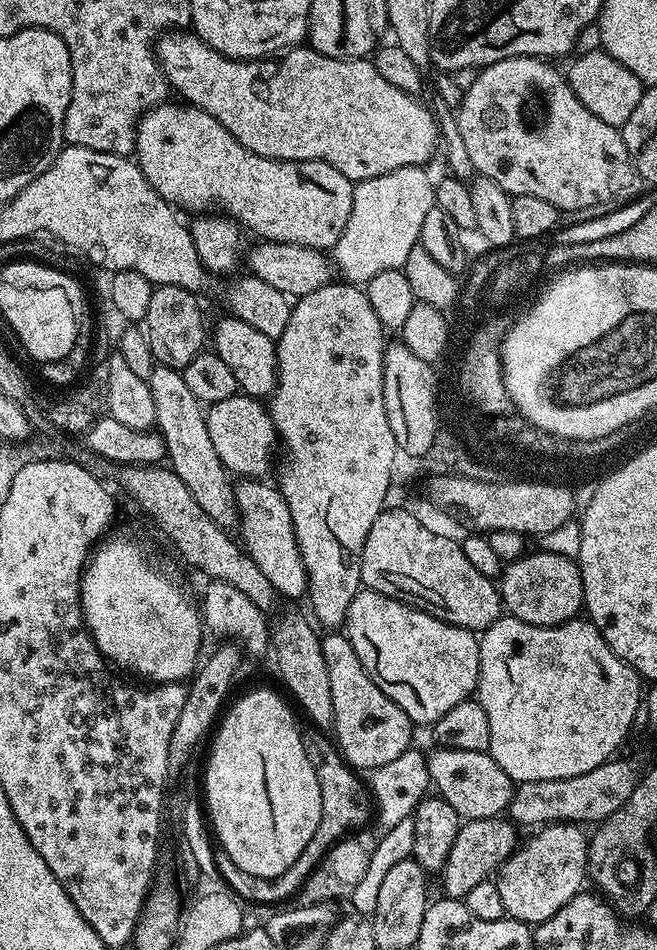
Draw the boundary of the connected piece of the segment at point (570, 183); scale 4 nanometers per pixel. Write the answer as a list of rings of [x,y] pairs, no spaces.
[[[515,56],[509,60],[499,60],[489,64],[487,68],[481,68],[480,77],[465,91],[464,100],[455,113],[458,131],[462,134],[467,153],[470,154],[470,162],[473,169],[481,176],[494,178],[494,182],[498,182],[498,186],[502,186],[502,190],[506,190],[509,196],[530,194],[530,198],[542,198],[542,202],[550,202],[550,206],[559,208],[561,213],[564,214],[580,212],[583,208],[596,208],[599,204],[604,204],[607,200],[614,199],[619,192],[630,191],[632,183],[637,182],[638,175],[633,167],[631,155],[623,144],[621,129],[614,126],[606,126],[606,122],[602,122],[602,118],[594,118],[594,114],[590,114],[590,110],[586,110],[586,106],[582,106],[582,102],[578,102],[578,98],[570,91],[565,77],[561,73],[559,76],[548,64],[551,63],[545,62],[540,58]]]

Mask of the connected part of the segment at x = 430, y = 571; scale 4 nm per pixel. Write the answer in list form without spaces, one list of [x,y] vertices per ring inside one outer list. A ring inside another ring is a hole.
[[[388,506],[374,518],[360,555],[360,582],[367,591],[401,600],[459,628],[483,630],[502,615],[497,585],[470,566],[463,543],[431,532],[404,508]]]

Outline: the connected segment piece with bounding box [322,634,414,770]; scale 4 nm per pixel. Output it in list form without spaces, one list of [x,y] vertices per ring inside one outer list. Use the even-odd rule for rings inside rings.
[[[325,635],[322,640],[322,654],[326,658],[330,674],[331,727],[336,728],[334,740],[353,769],[371,770],[386,766],[386,762],[394,762],[398,754],[413,747],[412,719],[372,681],[358,654],[354,654],[354,646],[348,641],[347,635]]]

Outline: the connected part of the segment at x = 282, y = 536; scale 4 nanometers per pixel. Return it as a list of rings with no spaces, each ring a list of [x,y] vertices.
[[[244,478],[239,481],[241,484],[234,488],[234,508],[240,511],[240,536],[239,543],[250,559],[261,568],[262,574],[271,582],[275,591],[282,597],[289,596],[296,600],[305,595],[306,577],[304,575],[304,565],[300,563],[300,557],[296,551],[294,537],[292,534],[292,519],[288,513],[288,507],[285,506],[283,498],[279,491],[268,484],[259,484],[261,481],[256,478]]]

